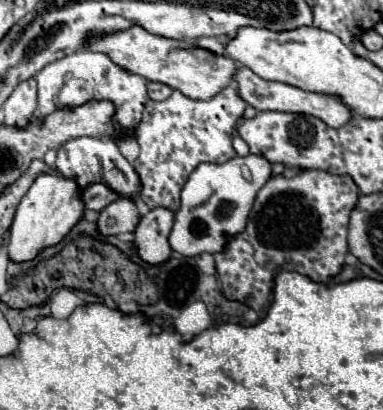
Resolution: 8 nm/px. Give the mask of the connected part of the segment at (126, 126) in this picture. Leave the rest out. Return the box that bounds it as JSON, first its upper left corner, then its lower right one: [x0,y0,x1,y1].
[36,50,150,138]

